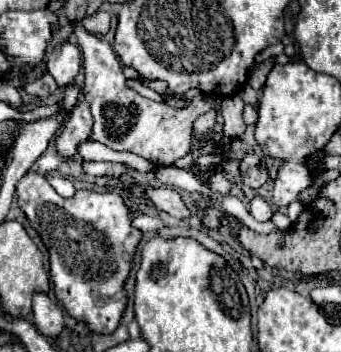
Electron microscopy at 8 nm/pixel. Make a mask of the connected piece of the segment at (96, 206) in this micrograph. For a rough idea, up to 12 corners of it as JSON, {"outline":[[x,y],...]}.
{"outline":[[29,171],[17,203],[55,297],[113,333],[141,231],[117,193],[65,199]]}

